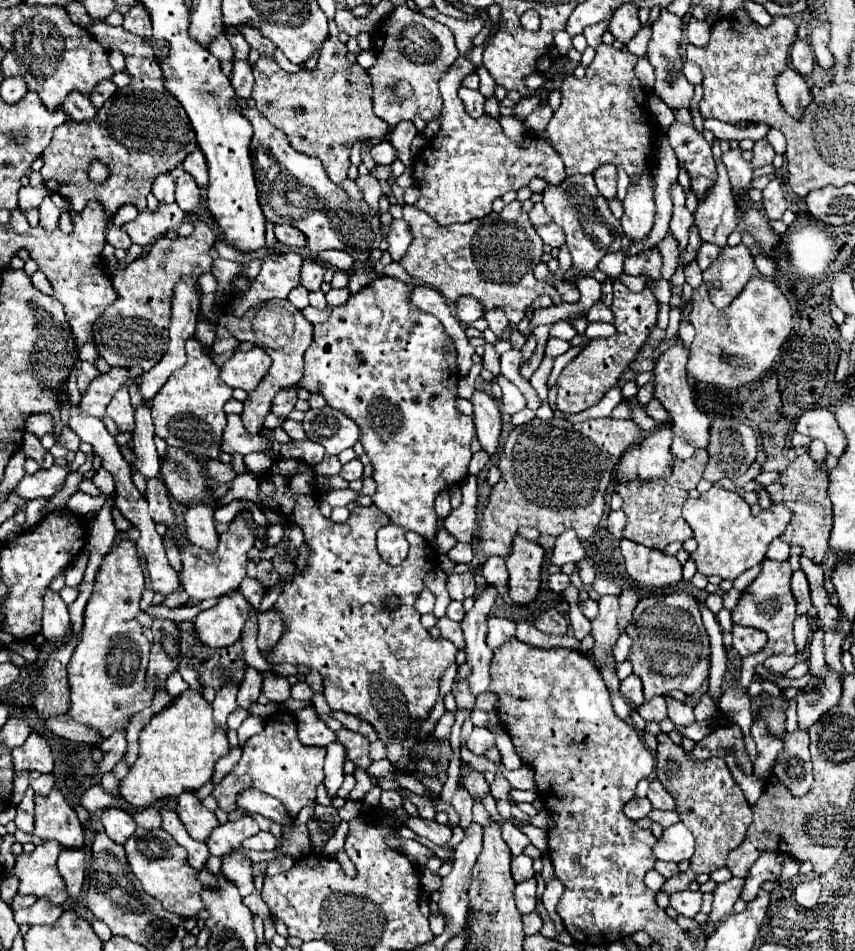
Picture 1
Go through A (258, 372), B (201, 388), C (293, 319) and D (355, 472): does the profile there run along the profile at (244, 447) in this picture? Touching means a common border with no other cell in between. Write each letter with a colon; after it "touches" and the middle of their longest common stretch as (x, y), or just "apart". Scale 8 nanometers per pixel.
A: apart
B: touches (222, 432)
C: touches (246, 428)
D: apart

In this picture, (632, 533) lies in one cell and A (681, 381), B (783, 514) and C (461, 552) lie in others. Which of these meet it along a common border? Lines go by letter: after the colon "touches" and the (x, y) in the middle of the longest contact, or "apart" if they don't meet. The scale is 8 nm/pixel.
A: touches (690, 456)
B: touches (684, 518)
C: apart

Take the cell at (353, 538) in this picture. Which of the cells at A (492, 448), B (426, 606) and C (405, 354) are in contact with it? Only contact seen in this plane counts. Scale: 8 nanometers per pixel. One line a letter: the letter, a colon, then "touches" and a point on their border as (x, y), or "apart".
A: apart
B: touches (415, 600)
C: touches (405, 540)

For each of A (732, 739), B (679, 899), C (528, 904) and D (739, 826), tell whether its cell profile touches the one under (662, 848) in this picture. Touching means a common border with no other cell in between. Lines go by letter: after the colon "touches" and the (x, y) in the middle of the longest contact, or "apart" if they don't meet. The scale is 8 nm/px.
A: apart
B: apart
C: apart
D: touches (691, 834)

